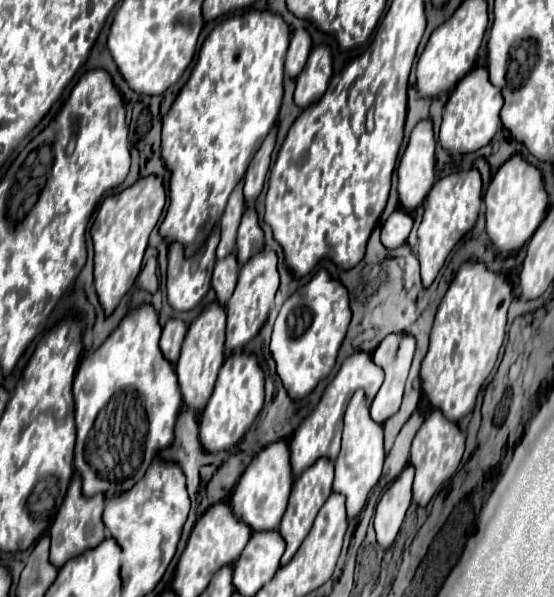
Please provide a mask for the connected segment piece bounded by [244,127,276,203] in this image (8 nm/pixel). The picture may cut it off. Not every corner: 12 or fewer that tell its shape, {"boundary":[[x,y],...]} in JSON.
{"boundary":[[276,127],[266,135],[244,177],[244,197],[252,203],[270,169]]}

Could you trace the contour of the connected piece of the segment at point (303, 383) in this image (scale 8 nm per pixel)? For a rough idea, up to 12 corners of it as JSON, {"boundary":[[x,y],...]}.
{"boundary":[[326,269],[286,299],[270,351],[292,399],[330,375],[348,291]]}

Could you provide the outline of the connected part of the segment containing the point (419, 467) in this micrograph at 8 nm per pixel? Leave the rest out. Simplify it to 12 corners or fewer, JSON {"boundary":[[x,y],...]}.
{"boundary":[[434,409],[412,441],[414,501],[426,507],[464,453],[464,433]]}

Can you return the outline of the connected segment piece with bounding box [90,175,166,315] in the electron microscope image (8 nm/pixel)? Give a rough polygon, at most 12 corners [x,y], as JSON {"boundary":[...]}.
{"boundary":[[158,175],[102,201],[90,235],[106,315],[140,273]]}

